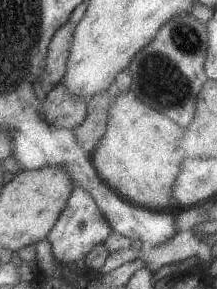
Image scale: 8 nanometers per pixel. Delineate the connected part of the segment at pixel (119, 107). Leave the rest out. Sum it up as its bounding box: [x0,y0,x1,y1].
[92,91,185,212]

